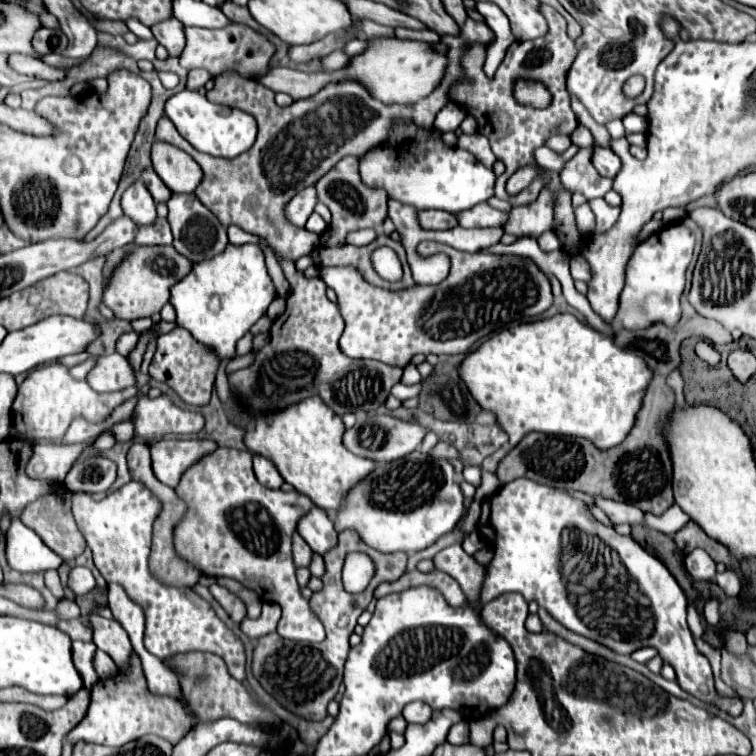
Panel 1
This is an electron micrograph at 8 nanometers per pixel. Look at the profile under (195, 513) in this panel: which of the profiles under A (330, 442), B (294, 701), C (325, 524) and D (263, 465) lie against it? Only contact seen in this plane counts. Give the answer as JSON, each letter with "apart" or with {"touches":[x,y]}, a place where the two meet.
{"A":{"touches":[305,495]},"B":{"touches":[307,642]},"C":{"touches":[302,517]},"D":{"touches":[258,479]}}

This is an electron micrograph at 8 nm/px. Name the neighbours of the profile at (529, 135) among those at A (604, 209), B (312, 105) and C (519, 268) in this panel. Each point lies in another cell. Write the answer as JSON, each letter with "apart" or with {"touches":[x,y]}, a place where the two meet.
{"A":"apart","B":{"touches":[460,66]},"C":"apart"}

